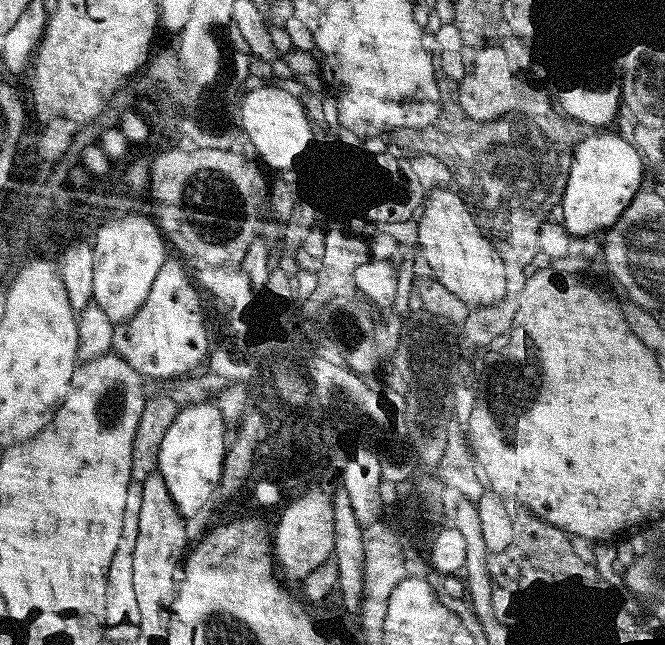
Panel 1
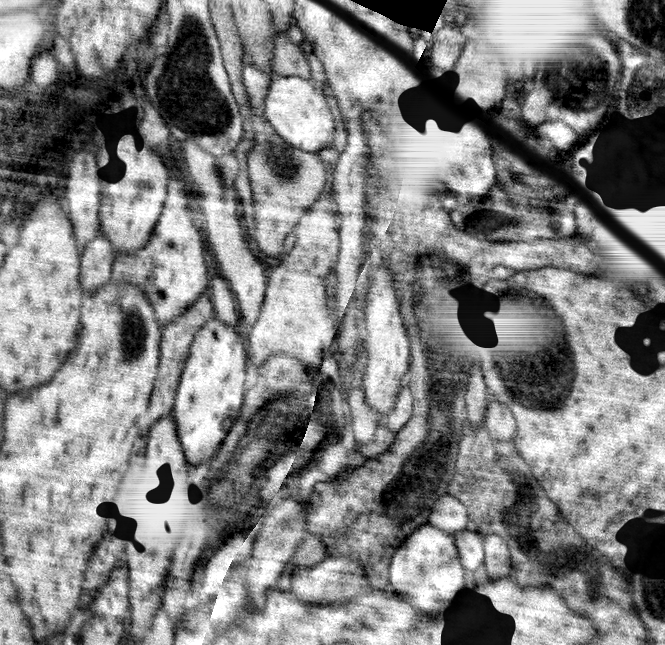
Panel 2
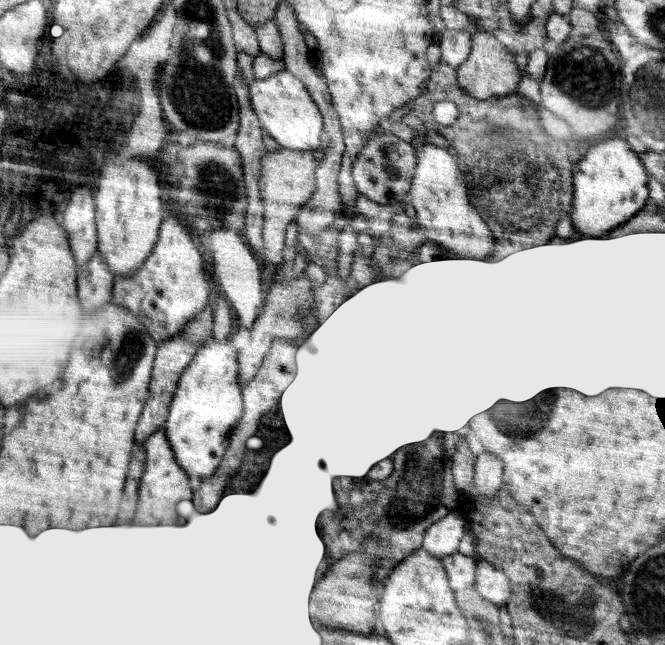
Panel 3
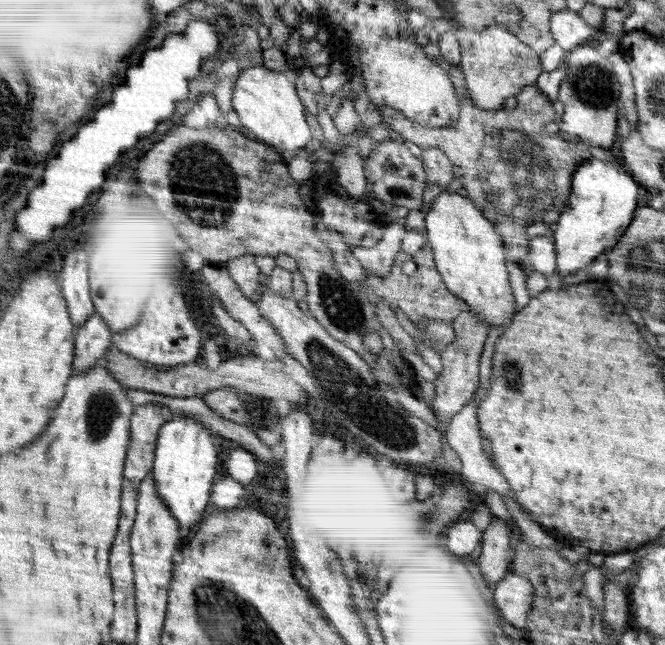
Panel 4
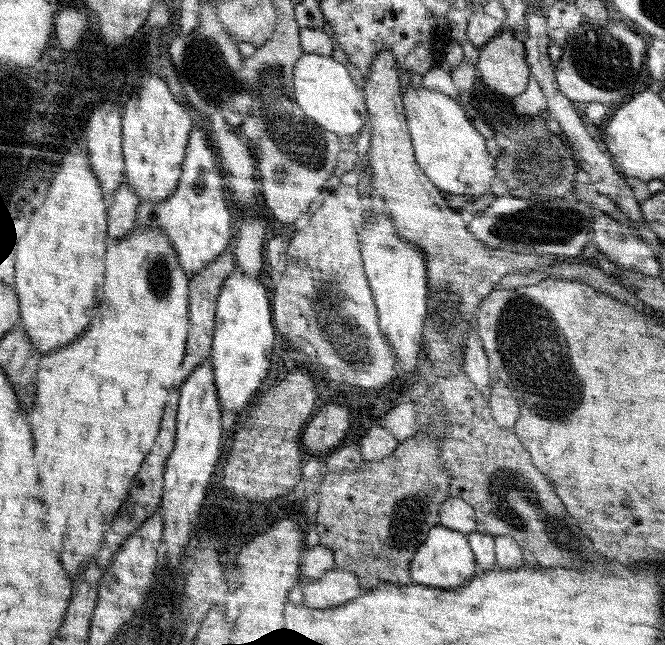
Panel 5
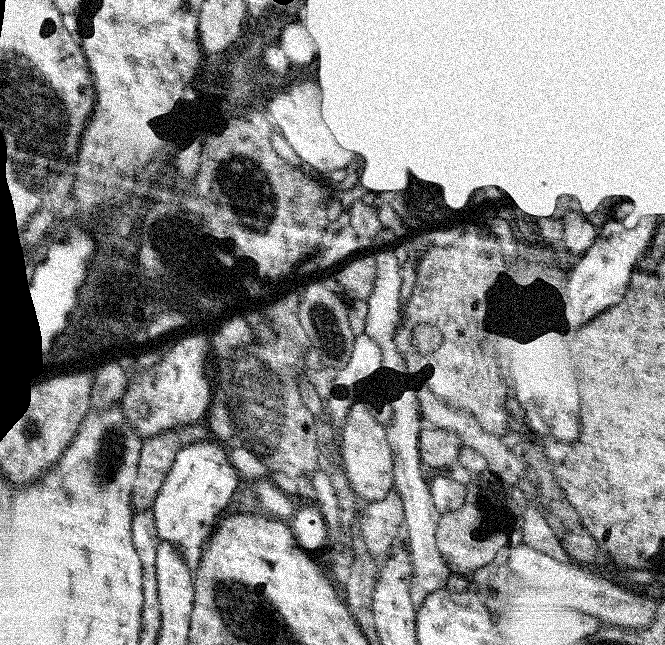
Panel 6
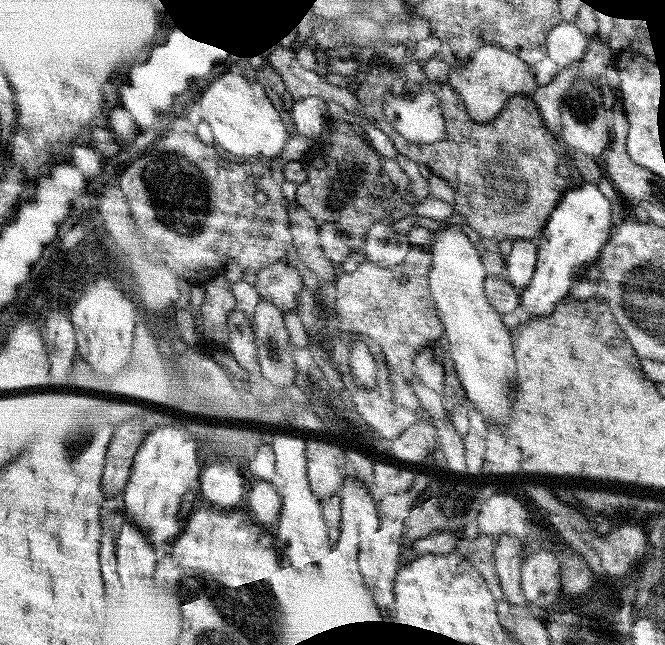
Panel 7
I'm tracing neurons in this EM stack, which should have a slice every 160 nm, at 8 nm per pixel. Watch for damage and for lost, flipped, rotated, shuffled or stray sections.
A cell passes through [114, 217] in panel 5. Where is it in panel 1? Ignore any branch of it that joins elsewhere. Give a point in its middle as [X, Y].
[97, 334]

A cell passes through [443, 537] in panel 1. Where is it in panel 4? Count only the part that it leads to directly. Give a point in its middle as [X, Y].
[462, 539]

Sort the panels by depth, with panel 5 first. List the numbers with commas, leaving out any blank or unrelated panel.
5, 2, 3, 1, 4, 7, 6

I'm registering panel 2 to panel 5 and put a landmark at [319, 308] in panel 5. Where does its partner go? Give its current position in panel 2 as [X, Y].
[295, 330]

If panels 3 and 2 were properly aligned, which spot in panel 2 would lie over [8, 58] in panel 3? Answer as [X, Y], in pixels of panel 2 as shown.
[8, 66]

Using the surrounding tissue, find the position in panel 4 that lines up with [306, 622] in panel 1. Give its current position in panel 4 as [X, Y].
[306, 604]

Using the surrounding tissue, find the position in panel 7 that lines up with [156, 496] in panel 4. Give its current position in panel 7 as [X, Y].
[145, 486]

